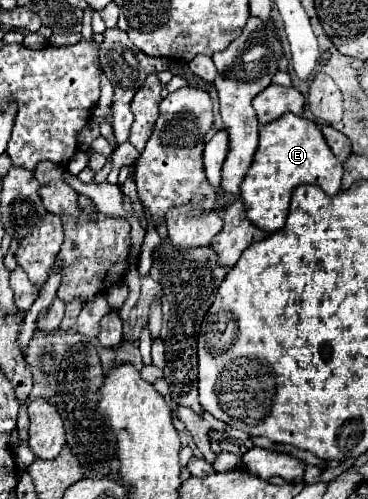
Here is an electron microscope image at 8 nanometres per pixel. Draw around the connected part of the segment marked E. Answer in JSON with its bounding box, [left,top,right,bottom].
[241,112,343,234]

